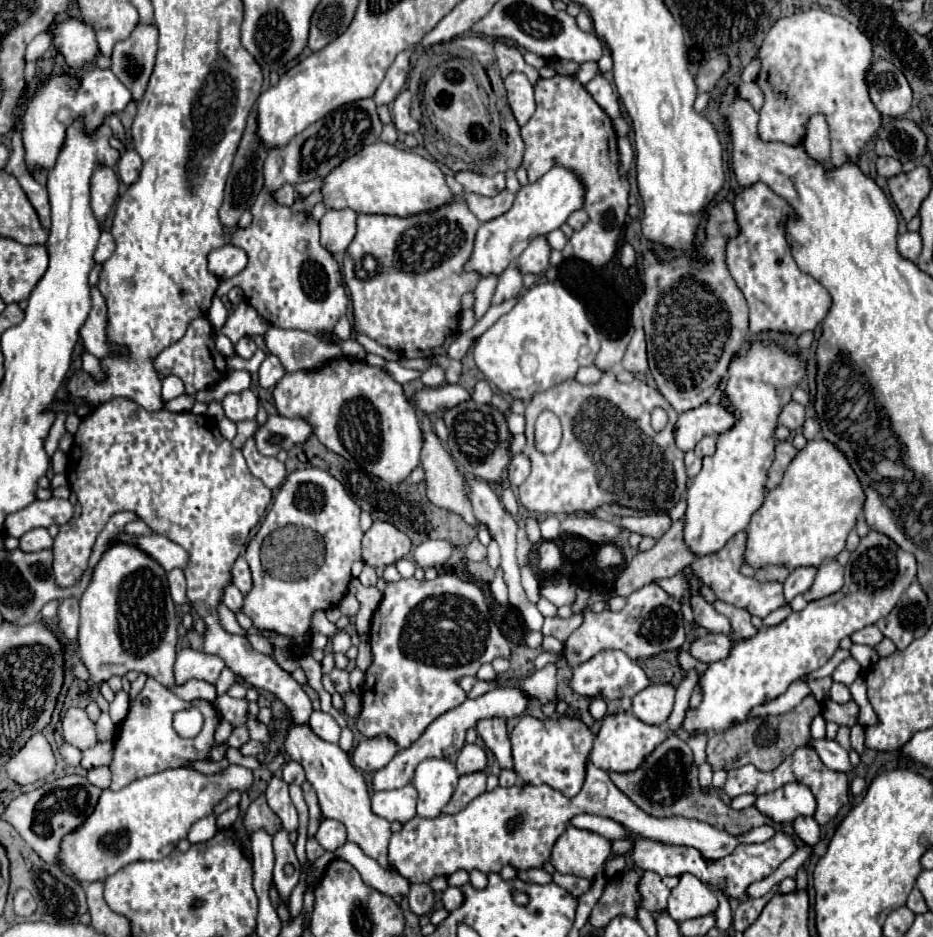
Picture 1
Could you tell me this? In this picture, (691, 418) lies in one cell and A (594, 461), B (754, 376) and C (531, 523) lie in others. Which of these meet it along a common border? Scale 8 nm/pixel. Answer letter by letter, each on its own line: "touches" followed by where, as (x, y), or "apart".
A: touches (674, 436)
B: touches (734, 423)
C: apart

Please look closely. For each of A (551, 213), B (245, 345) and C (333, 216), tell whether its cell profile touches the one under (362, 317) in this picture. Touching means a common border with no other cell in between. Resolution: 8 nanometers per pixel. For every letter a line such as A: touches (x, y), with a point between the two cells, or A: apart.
A: touches (470, 256)
B: apart
C: touches (354, 235)

